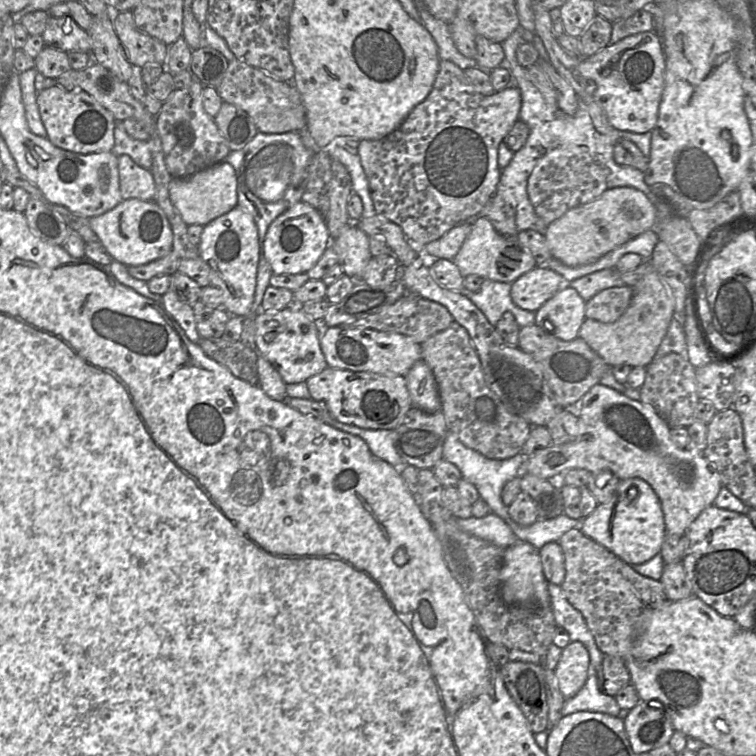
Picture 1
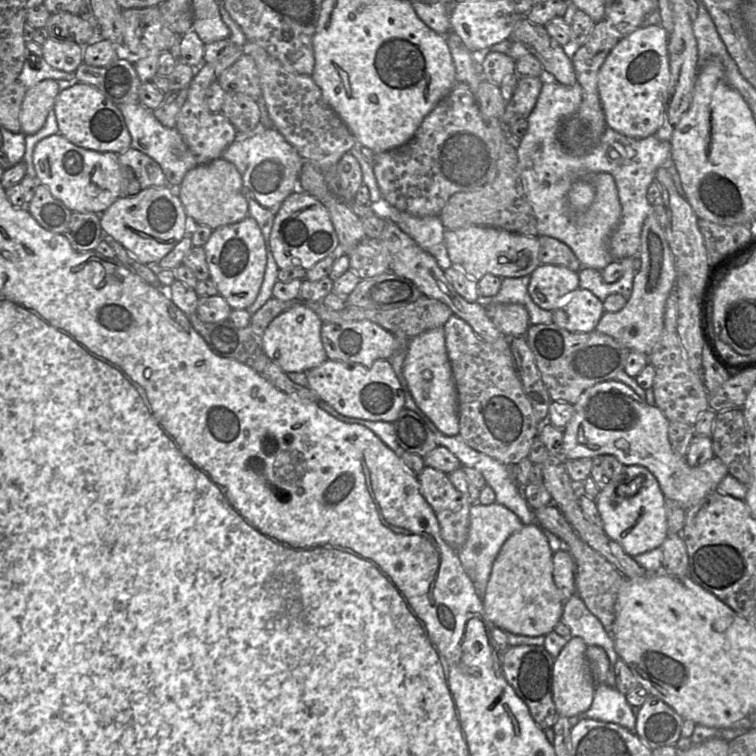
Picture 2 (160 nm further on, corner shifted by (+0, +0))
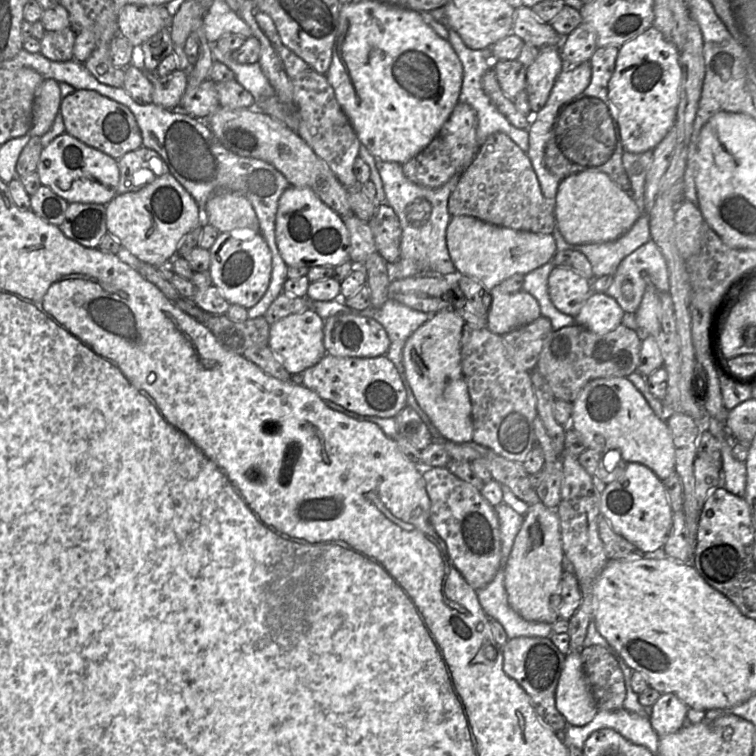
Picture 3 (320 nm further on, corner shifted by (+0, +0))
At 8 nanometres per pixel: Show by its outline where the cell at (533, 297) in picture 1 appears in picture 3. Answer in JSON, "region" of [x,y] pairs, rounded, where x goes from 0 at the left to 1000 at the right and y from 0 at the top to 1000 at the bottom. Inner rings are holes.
{"region":[[[737,353],[726,365],[725,386],[733,405],[758,419],[766,415],[776,396],[787,388],[782,370],[758,357]]]}

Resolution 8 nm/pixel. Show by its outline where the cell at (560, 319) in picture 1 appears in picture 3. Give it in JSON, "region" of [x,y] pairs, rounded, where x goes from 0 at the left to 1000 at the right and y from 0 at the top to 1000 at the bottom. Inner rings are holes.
{"region":[[[783,388],[761,419],[762,430],[788,442],[800,442],[823,429],[827,411],[799,388]]]}

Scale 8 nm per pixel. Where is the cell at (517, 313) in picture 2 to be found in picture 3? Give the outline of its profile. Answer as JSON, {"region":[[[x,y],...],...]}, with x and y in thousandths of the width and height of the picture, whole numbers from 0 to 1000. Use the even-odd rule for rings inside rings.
{"region":[[[657,377],[648,388],[651,398],[644,417],[644,434],[653,442],[665,444],[716,418],[712,398],[698,386],[669,388]]]}

